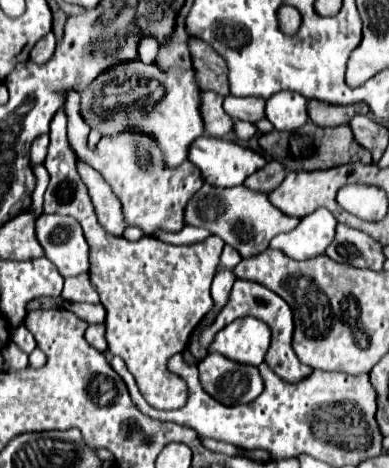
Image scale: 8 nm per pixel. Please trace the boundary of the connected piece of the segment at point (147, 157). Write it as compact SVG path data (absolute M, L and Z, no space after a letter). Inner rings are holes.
M67 92L63 96L63 110L67 114L69 142L75 148L77 156L83 156L105 182L111 186L113 194L119 198L123 208L123 220L127 226L137 226L145 236L153 236L157 230L179 232L183 224L183 208L187 200L203 186L199 170L191 162L183 162L179 168L163 168L161 150L155 148L155 142L149 136L139 136L133 132L123 132L113 138L101 138L97 150L91 154L87 148L89 128L79 116L79 96Z

